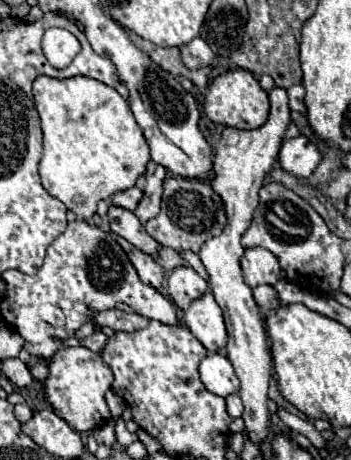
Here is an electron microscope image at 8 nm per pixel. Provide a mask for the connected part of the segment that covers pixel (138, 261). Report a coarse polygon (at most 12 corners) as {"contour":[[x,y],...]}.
{"contour":[[118,237],[140,281],[160,289],[164,267],[148,253]]}

